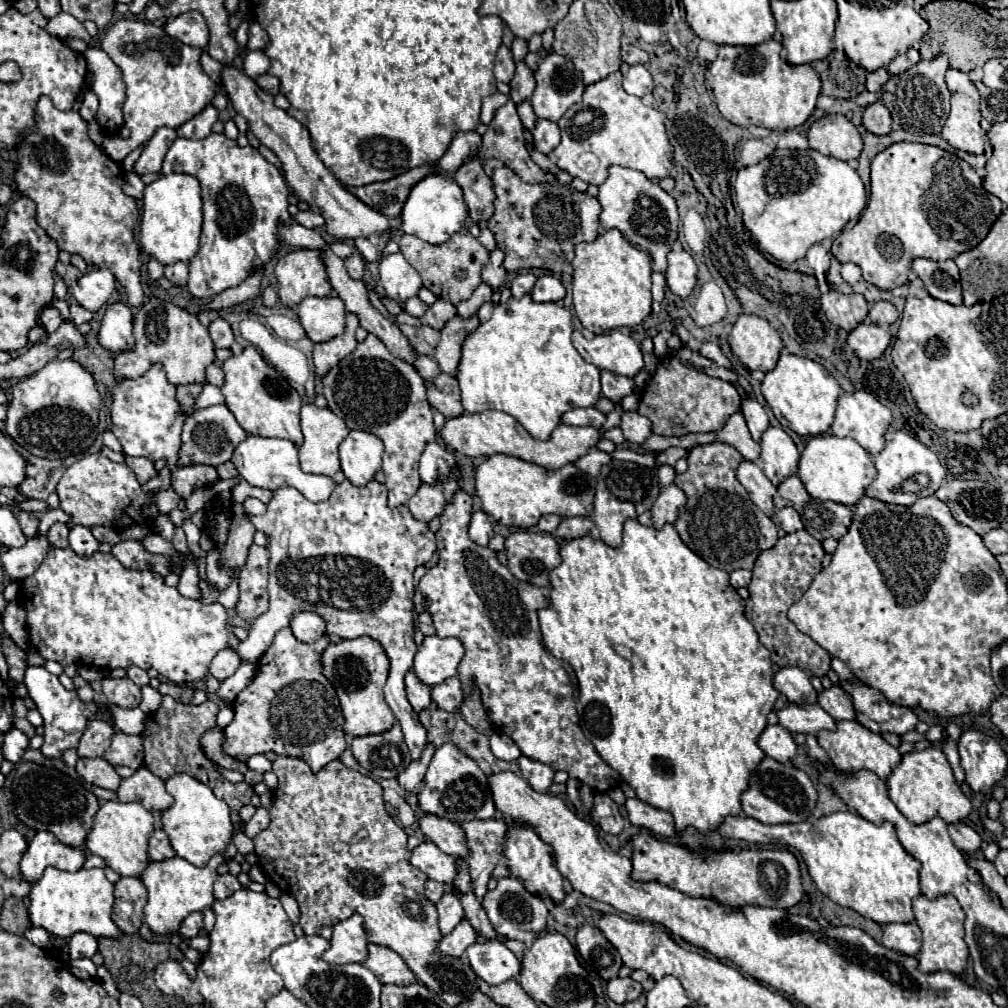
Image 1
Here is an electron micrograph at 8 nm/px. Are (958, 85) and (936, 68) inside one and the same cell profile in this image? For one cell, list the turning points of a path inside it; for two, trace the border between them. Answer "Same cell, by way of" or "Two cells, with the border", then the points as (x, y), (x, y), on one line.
Two cells, with the border (939, 135), (948, 119), (950, 111), (951, 94), (945, 81), (945, 75), (951, 67)

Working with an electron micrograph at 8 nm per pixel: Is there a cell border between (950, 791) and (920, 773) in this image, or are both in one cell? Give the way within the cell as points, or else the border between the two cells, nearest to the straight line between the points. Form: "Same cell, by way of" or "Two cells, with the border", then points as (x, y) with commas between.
Same cell, by way of (932, 788)

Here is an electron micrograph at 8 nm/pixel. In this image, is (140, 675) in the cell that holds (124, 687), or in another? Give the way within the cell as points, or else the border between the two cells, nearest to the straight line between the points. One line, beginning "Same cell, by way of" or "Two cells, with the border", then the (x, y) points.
Two cells, with the border (127, 677), (130, 678), (132, 682), (135, 682), (138, 686), (141, 687)

